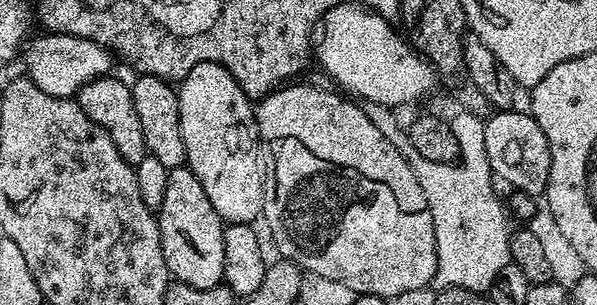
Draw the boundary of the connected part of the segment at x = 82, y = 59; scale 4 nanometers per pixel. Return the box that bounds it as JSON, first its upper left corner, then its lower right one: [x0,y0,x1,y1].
[23,32,114,99]

